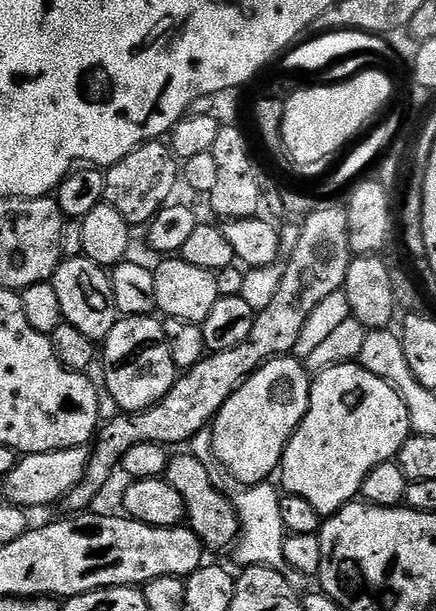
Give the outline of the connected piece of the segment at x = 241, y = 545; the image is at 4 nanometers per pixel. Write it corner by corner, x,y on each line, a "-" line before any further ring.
205,430
198,433
190,441
190,451
194,458
198,458
198,462
202,462
202,466
206,466
206,474
210,474
210,482
214,482
216,489
231,500
234,510
238,514
240,535
234,545
234,553
236,552
236,560
240,563
239,567
241,569
253,568
261,564
270,570
278,570
278,574
282,574
282,578
286,578
286,582
290,582
290,586
296,593
303,593
309,587
309,585
307,586
310,584
309,577
298,574
298,570
294,570
294,566
290,566
290,562
286,562
286,554
282,554
282,542
286,533
282,522
281,493
278,491
277,485
272,482
262,484
238,482
238,478
232,476
232,472
227,466
218,462
218,458
214,454
211,431

